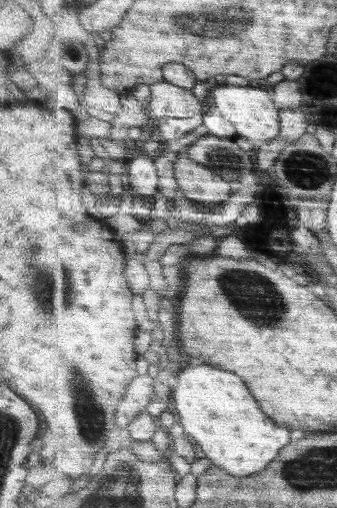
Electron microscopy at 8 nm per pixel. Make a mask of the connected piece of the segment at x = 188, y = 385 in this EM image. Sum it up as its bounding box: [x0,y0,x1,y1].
[172,362,291,477]

